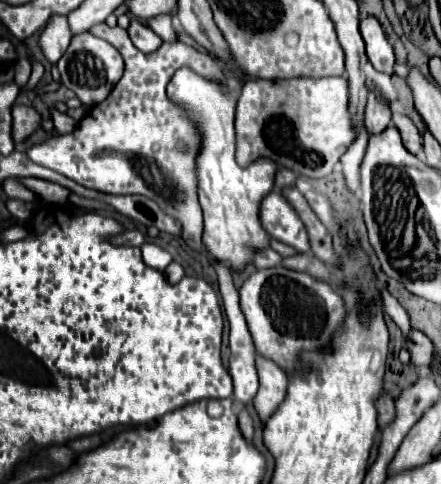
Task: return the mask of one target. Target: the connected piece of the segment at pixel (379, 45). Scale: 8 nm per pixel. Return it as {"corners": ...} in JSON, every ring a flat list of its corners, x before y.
{"corners":[[364,17,360,21,360,31,366,43,366,55,376,71,382,71,386,75,394,75,394,51,388,43,380,23,374,17]]}

